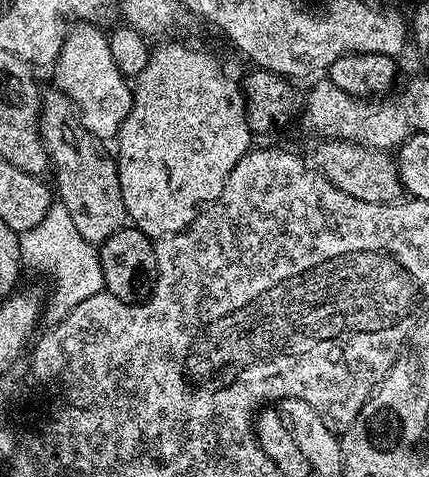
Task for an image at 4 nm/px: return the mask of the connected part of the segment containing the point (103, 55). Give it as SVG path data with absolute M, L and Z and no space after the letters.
M81 20L73 23L75 26L65 31L62 47L53 63L54 78L57 89L67 94L70 103L76 111L77 121L81 122L88 132L92 132L99 140L117 139L118 129L134 102L131 83L126 75L116 68L116 60L112 60L110 39L105 33L101 34L93 22Z

